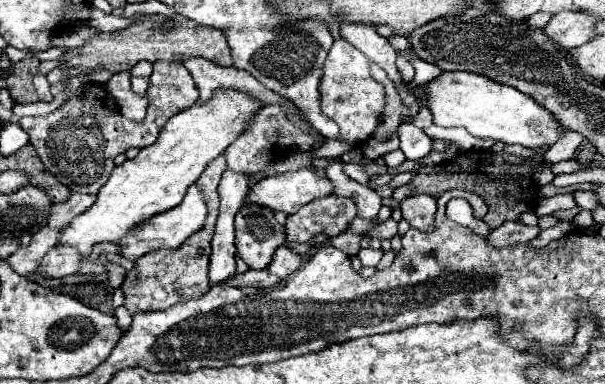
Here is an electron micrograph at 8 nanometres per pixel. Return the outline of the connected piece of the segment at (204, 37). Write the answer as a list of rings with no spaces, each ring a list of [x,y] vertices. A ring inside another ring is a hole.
[[[144,16],[140,22],[134,22],[126,30],[112,32],[112,34],[96,34],[86,46],[68,50],[60,60],[42,62],[40,72],[48,74],[56,64],[66,62],[68,66],[84,66],[84,68],[108,68],[110,72],[120,72],[132,68],[140,60],[156,62],[156,60],[184,60],[184,56],[204,56],[206,60],[212,60],[220,66],[230,66],[232,56],[230,48],[224,40],[224,34],[212,26],[198,26],[194,20],[188,20],[184,16],[172,18],[176,26],[170,32],[162,32],[160,24],[166,22],[166,16]]]

